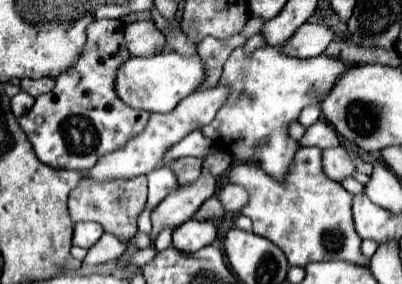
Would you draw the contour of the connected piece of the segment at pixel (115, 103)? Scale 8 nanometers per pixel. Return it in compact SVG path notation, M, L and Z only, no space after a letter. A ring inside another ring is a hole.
M96 20L86 28L86 44L78 62L56 78L56 86L36 98L34 106L18 118L18 124L30 138L36 156L54 168L86 170L102 154L124 146L130 134L138 134L150 118L146 110L126 106L116 94L116 70L130 58L124 42L122 20Z

